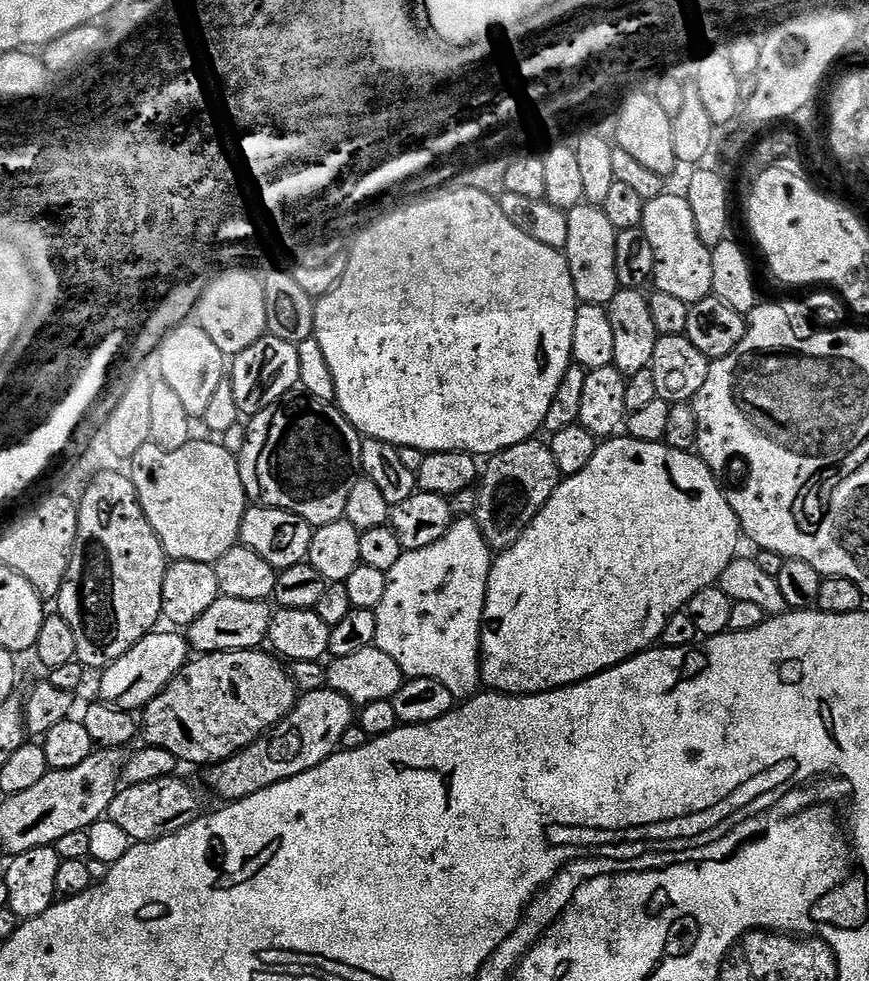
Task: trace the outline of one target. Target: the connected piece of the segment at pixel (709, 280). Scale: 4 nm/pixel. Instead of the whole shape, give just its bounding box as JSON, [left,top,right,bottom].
[642,190,714,306]

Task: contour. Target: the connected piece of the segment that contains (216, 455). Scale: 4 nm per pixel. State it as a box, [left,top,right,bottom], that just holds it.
[130,438,250,565]

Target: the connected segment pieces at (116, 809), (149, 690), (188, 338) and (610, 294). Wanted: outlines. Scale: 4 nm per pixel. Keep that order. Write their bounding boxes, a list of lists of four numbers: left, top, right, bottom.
[[107,775,201,842],[99,630,190,713],[158,322,226,418],[563,203,622,304]]

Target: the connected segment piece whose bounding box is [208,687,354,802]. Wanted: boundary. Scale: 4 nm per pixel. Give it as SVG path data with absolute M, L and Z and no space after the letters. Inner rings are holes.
M333 688L305 692L296 701L290 715L271 732L259 740L235 752L228 760L222 760L211 769L208 784L221 796L221 801L241 800L258 790L266 790L286 778L294 778L314 766L340 748L342 734L354 724L354 705Z

